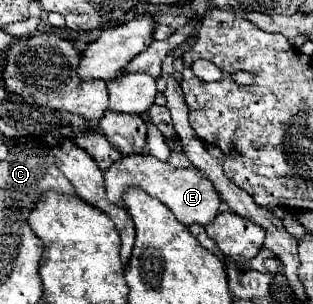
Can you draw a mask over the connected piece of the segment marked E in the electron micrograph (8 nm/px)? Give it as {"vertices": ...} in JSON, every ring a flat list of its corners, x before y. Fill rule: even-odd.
{"vertices":[[129,154,115,162,105,172,105,192,113,204,123,206,123,192,129,186,141,186,151,196,159,198,165,206,169,206,179,222,185,226,191,224,209,224,221,206,221,198,213,188,211,180,199,168,173,168,169,162,161,162,151,154]]}

